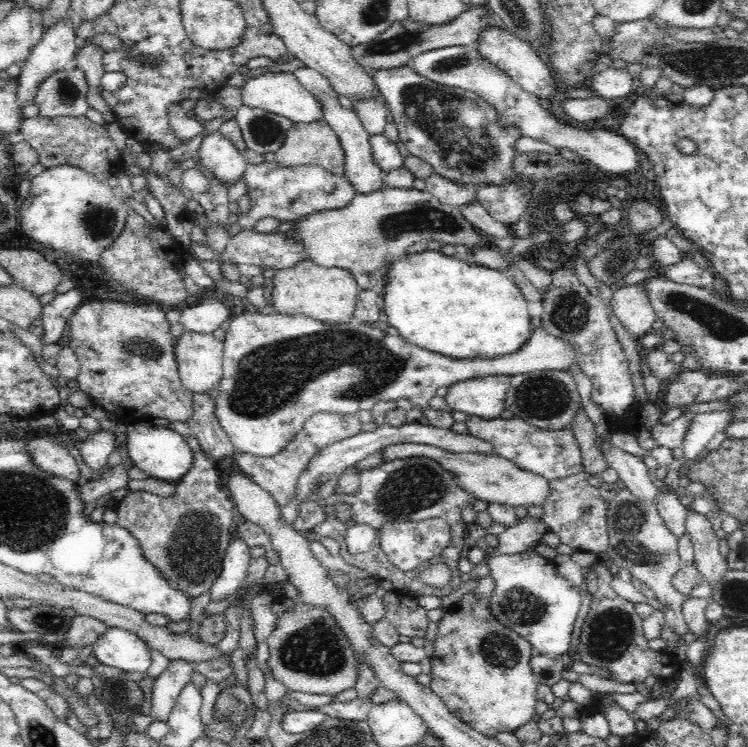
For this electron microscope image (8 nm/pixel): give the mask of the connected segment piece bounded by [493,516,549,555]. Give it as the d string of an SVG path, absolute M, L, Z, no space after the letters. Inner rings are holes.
M526 516L520 519L516 526L507 527L499 534L500 544L493 552L506 555L522 554L535 546L548 530L547 524L540 519Z

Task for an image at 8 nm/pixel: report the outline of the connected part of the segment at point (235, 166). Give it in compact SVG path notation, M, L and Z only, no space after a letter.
M219 132L208 133L199 146L198 169L221 186L244 178L247 164L234 143Z

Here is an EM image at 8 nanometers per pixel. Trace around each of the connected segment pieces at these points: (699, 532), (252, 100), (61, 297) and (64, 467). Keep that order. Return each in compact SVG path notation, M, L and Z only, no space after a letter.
M685 508L686 530L692 545L694 545L695 568L700 571L708 583L720 580L728 570L726 558L719 552L721 534L712 528L712 523L706 516L692 509Z
M293 72L279 74L264 73L256 78L249 79L241 88L242 103L250 108L260 108L283 116L293 123L310 124L323 120L323 105L313 93L308 92L293 75Z
M73 288L57 294L50 303L43 306L41 320L44 327L42 332L44 344L56 344L60 340L68 327L71 315L82 304L82 300L84 300L82 293Z
M33 436L26 446L26 455L40 471L58 476L72 483L80 483L78 460L58 442Z

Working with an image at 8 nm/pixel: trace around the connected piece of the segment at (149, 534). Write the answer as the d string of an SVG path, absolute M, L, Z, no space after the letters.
M192 432L190 433L187 444L195 453L195 459L190 471L180 481L174 483L174 496L166 498L145 491L130 491L121 501L117 502L114 509L117 514L115 523L132 534L144 559L152 564L158 574L167 580L172 588L193 599L210 591L222 570L224 554L230 544L230 526L232 526L235 508L228 492L220 490L221 477L216 472L212 458L206 456L198 439L192 435Z

